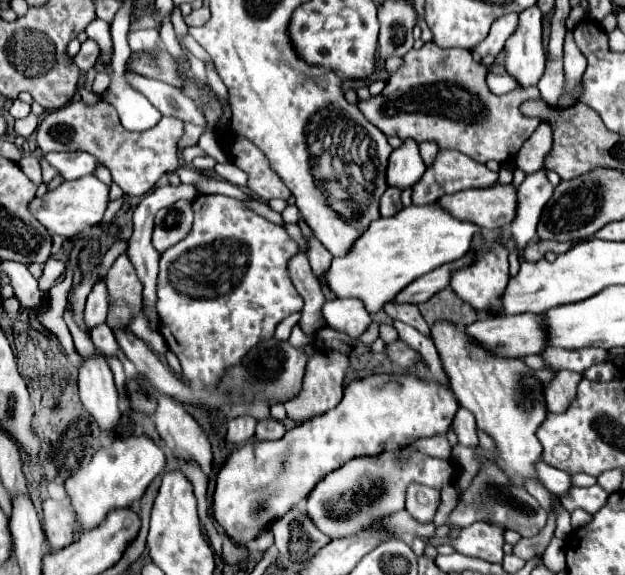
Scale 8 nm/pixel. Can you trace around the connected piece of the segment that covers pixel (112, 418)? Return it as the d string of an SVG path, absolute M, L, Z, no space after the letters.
M95 351L91 357L83 357L83 365L79 367L79 395L81 395L83 407L95 417L97 425L103 431L111 431L117 427L117 423L121 419L119 393L117 393L117 387L113 383L111 367L109 367L109 363L101 351Z

